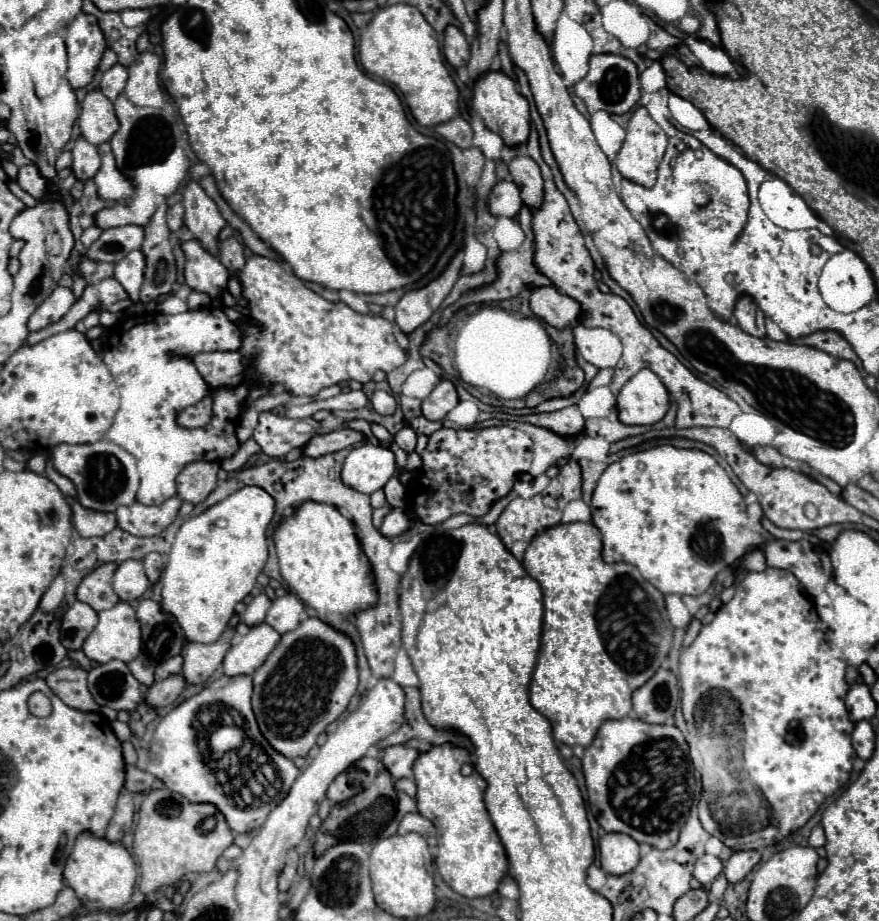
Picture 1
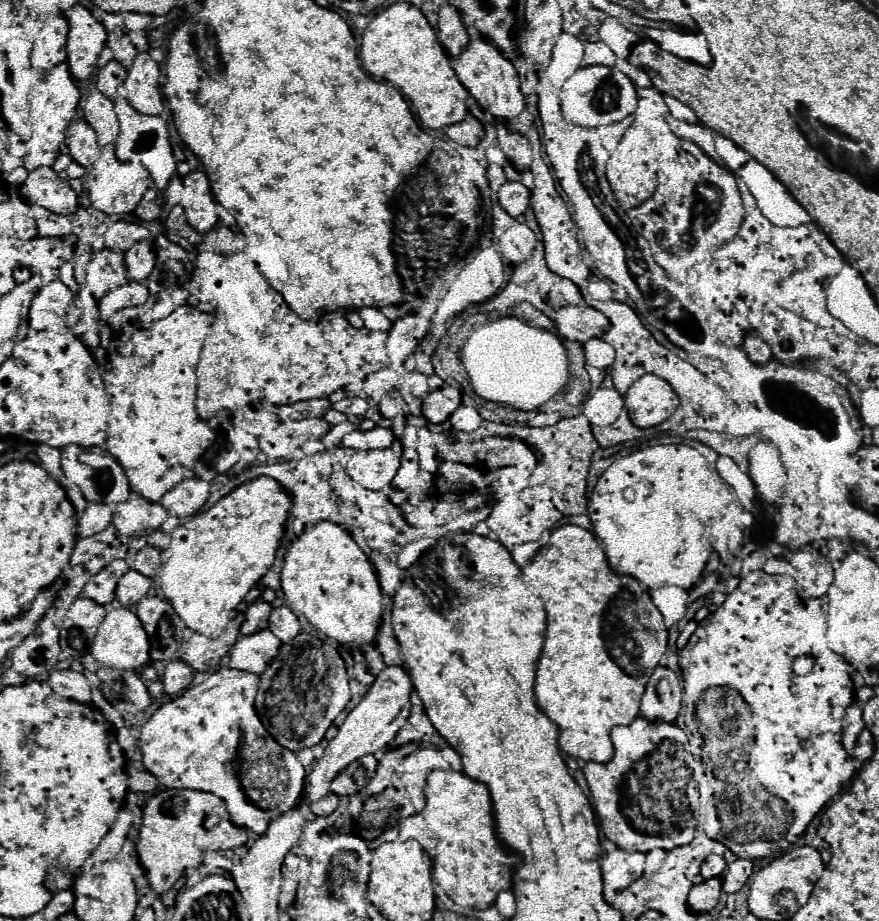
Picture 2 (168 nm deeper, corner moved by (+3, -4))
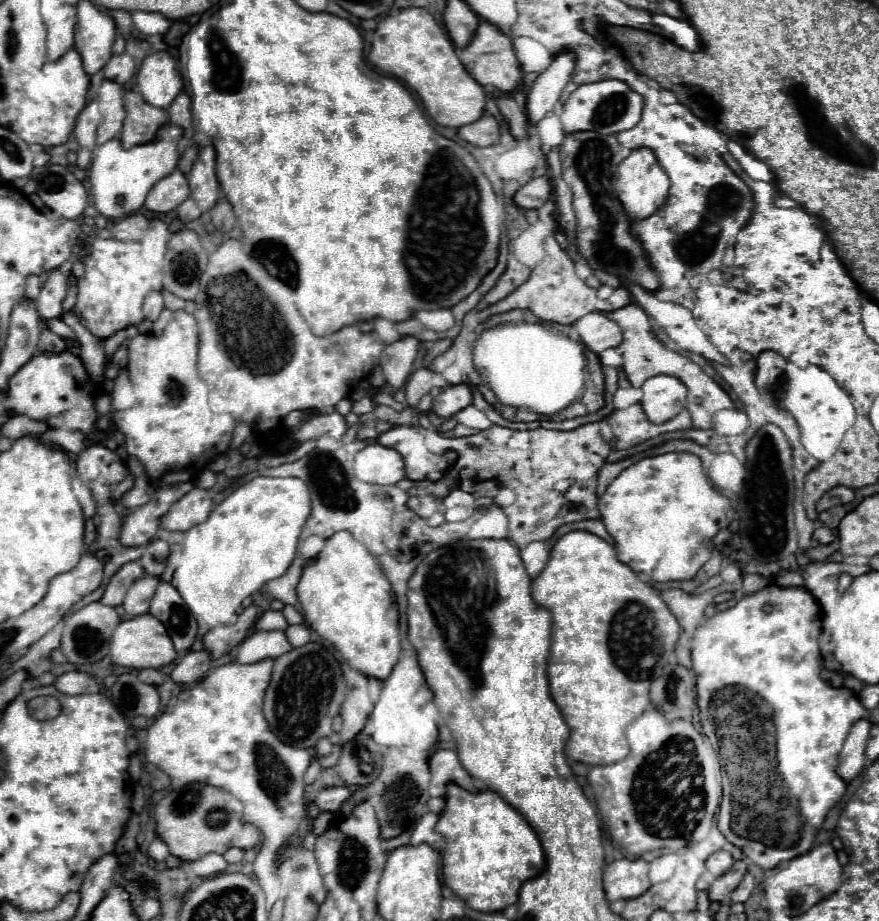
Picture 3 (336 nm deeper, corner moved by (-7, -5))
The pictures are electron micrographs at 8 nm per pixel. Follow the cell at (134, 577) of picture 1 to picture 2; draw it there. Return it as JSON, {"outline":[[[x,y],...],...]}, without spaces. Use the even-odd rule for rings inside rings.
{"outline":[[[129,569],[117,585],[115,599],[121,607],[129,607],[141,601],[149,593],[149,589],[151,589],[151,579],[139,575],[135,569]]]}

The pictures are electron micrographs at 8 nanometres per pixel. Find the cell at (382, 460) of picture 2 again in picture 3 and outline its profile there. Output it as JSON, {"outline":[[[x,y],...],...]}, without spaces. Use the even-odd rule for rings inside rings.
{"outline":[[[367,444],[355,456],[353,470],[359,480],[369,484],[397,484],[405,478],[405,466],[399,452],[381,444]]]}

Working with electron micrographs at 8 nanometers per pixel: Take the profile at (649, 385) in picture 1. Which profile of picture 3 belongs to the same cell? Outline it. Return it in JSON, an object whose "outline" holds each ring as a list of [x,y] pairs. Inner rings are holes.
{"outline":[[[653,376],[645,380],[641,390],[643,412],[655,424],[663,424],[675,418],[685,408],[687,388],[681,380],[673,376]]]}

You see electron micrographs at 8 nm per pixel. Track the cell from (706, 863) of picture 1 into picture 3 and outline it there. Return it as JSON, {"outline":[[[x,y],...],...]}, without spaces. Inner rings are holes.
{"outline":[[[725,850],[715,852],[715,854],[711,854],[711,856],[707,858],[707,870],[709,870],[713,876],[725,874],[725,872],[731,868],[731,864],[733,864],[733,858],[731,858],[731,854],[725,852]]]}

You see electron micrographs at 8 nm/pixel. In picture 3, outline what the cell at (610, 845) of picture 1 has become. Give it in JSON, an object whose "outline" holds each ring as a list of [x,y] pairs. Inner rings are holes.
{"outline":[[[621,858],[605,866],[603,872],[603,886],[605,896],[609,902],[619,898],[635,898],[643,894],[651,882],[647,878],[649,864],[643,858]]]}

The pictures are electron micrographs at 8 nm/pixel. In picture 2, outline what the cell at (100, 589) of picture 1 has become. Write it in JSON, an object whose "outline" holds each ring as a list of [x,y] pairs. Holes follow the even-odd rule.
{"outline":[[[115,559],[111,561],[107,567],[103,567],[83,589],[83,597],[99,603],[99,605],[107,605],[113,601],[113,591],[119,583],[119,579],[123,577],[123,573],[129,569],[129,565],[123,559]]]}

